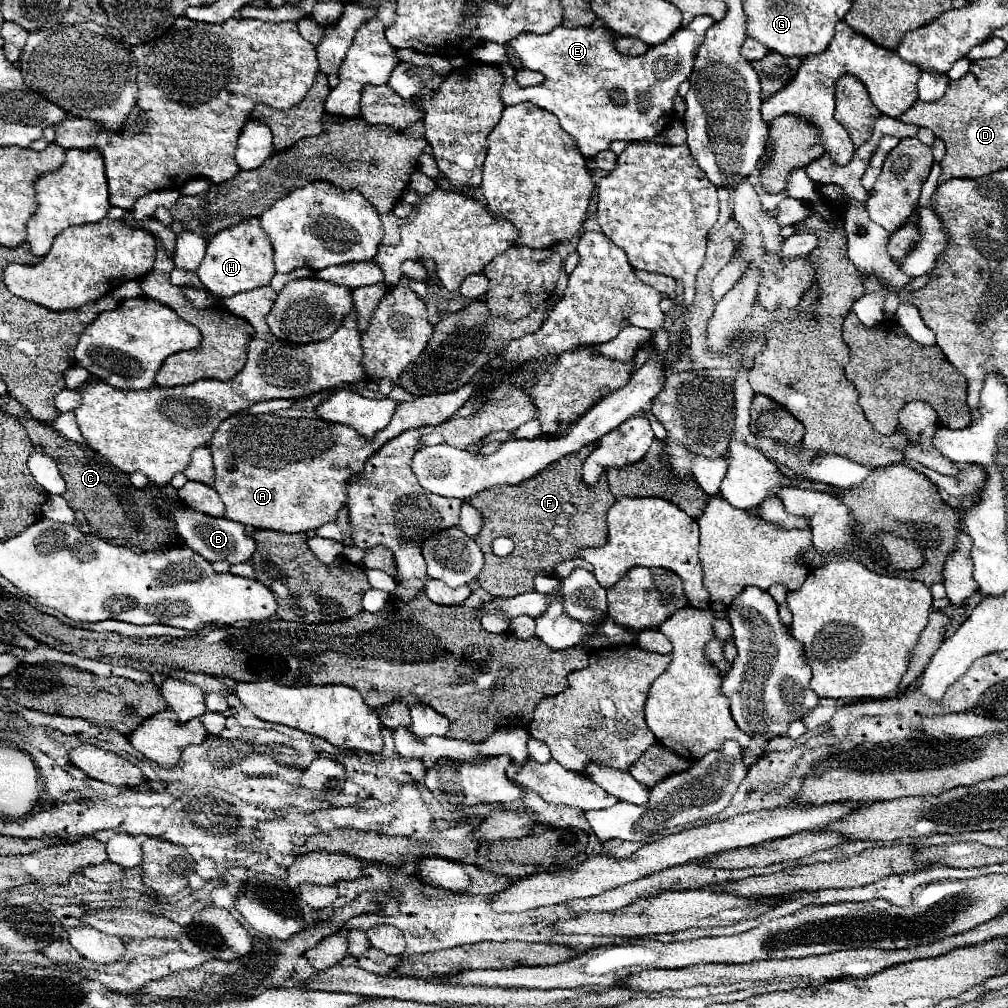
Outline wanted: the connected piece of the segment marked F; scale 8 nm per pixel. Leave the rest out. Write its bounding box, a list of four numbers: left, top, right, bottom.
[469,442,615,598]

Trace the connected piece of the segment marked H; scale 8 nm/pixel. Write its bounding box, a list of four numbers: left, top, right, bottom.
[197,218,275,298]

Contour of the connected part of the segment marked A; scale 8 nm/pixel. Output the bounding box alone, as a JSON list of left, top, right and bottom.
[209,382,475,534]

